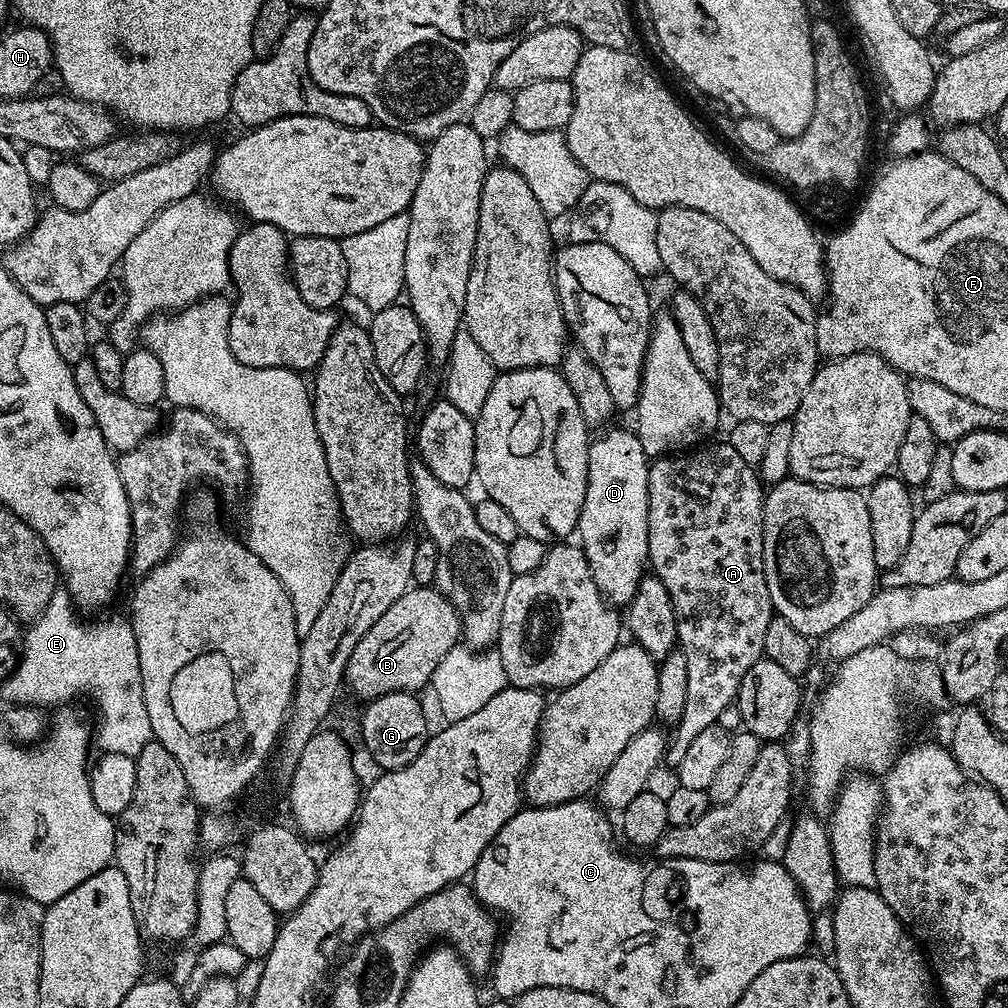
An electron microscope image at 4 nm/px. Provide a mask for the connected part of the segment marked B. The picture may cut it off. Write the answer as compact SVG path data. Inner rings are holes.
M412 586L408 591L362 634L362 642L354 646L354 654L350 654L350 662L346 662L344 671L344 684L357 696L361 702L377 700L386 694L395 692L419 693L432 683L432 675L438 669L442 658L449 654L450 650L457 647L462 640L462 625L460 615L456 613L454 606L434 586Z

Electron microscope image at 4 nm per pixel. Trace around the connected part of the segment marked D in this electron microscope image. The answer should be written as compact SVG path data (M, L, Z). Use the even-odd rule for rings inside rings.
M611 428L601 431L597 435L601 436L597 440L595 437L588 446L588 481L586 482L586 498L582 502L582 514L580 515L580 527L578 529L580 540L578 539L578 544L579 547L584 549L590 566L590 574L594 574L594 582L608 603L613 606L627 606L634 598L641 578L645 576L646 565L648 564L648 466L650 457L642 450L642 442L636 437L635 431L628 429L627 432L624 428Z

